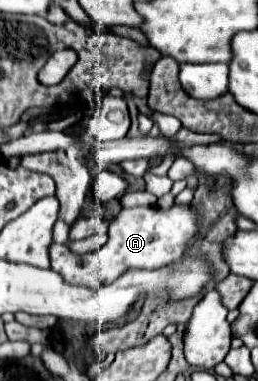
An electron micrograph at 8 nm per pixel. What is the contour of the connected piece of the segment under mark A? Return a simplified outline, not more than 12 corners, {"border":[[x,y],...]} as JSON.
{"border":[[189,206],[121,210],[91,254],[51,244],[71,286],[179,260],[197,234]]}

